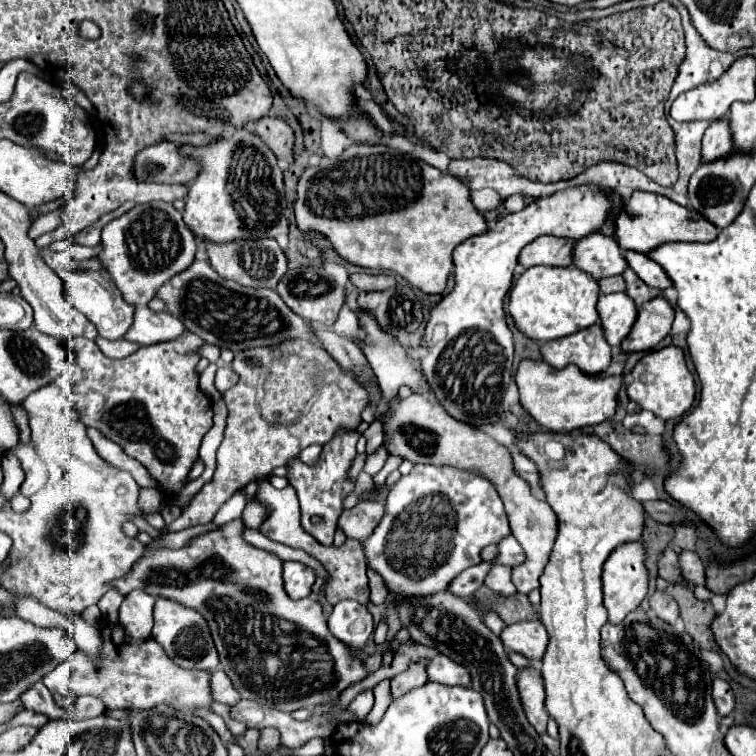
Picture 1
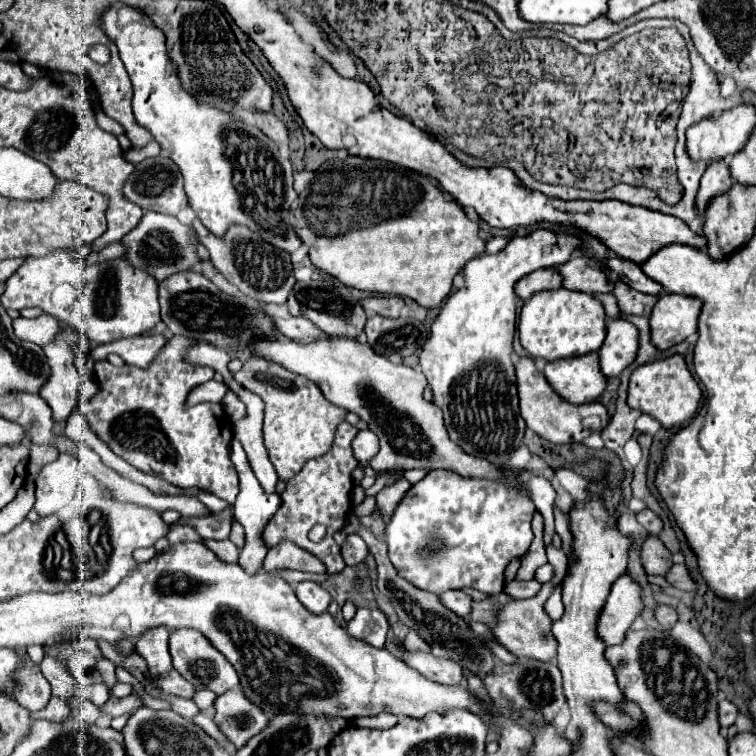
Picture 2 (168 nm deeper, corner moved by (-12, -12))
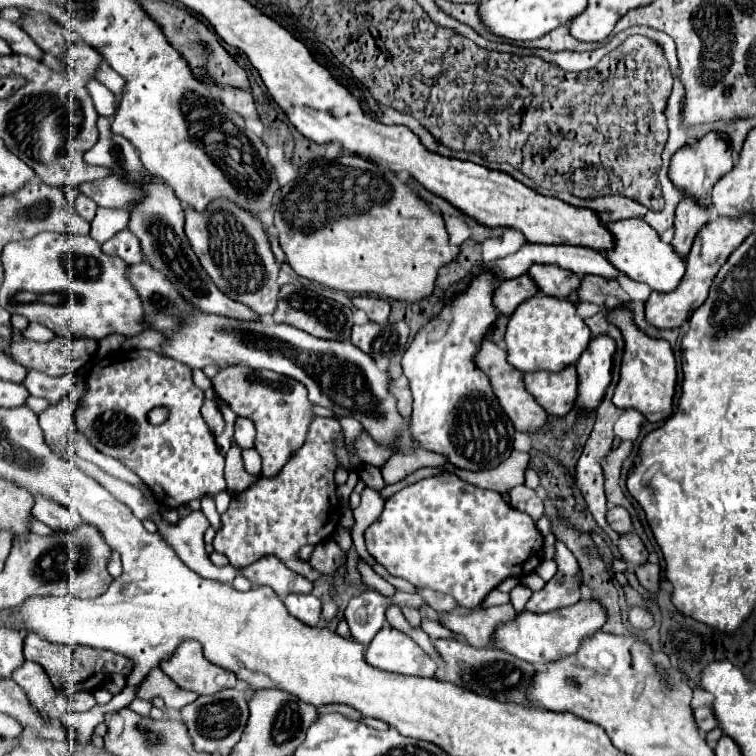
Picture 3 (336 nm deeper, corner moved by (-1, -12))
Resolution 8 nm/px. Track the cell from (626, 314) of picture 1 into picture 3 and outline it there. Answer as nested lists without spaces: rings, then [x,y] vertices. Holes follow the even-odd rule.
[[[599,334],[589,342],[589,348],[577,360],[579,372],[579,396],[577,406],[593,410],[605,396],[605,388],[611,382],[611,366],[615,356],[615,340],[607,334]]]

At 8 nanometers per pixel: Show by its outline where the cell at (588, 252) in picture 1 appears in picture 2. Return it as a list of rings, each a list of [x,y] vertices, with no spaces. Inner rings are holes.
[[[592,256],[570,258],[568,262],[558,266],[562,276],[562,288],[596,294],[596,292],[612,292],[612,284],[608,280],[608,270],[600,260]]]

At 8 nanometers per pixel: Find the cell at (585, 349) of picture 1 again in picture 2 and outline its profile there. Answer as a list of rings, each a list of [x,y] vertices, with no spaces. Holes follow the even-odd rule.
[[[598,354],[580,356],[580,360],[554,360],[546,364],[544,376],[554,392],[570,404],[594,402],[606,388],[606,378],[598,368]]]

